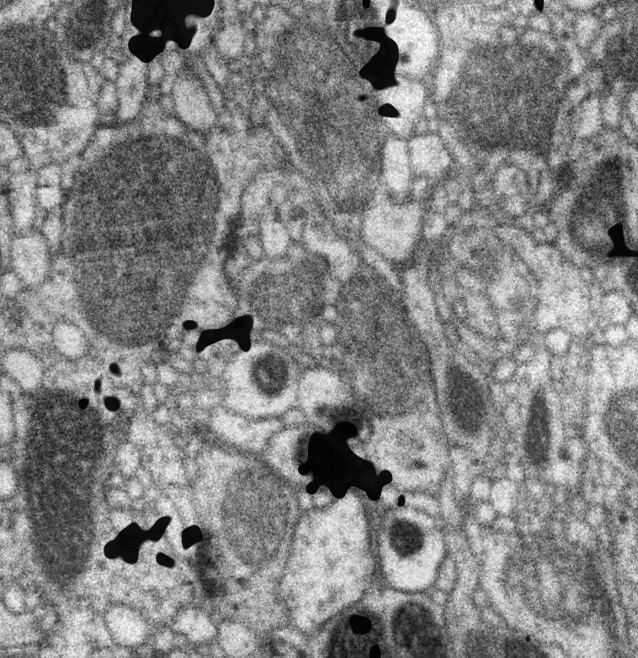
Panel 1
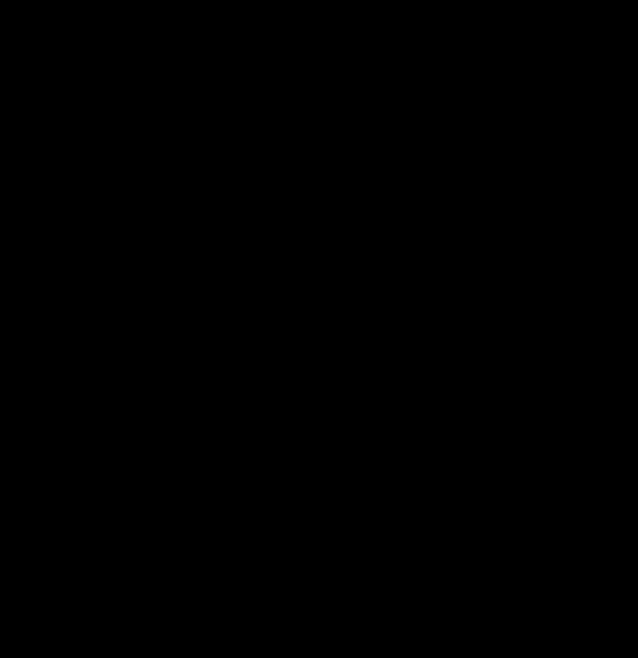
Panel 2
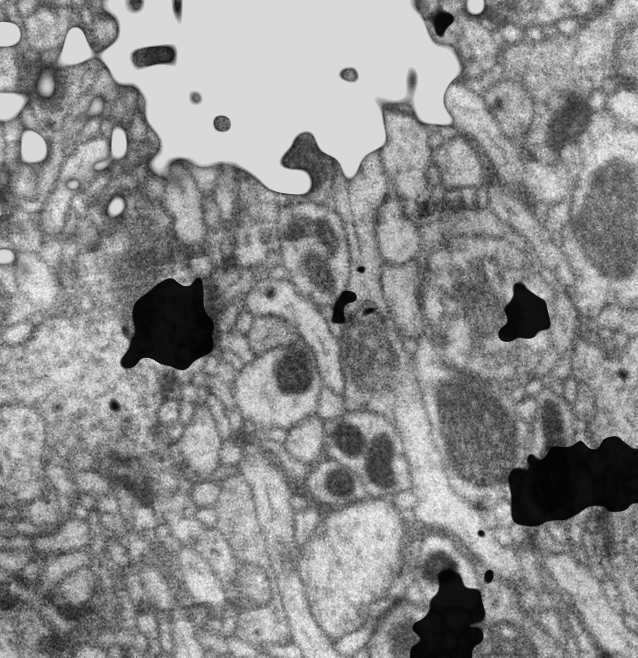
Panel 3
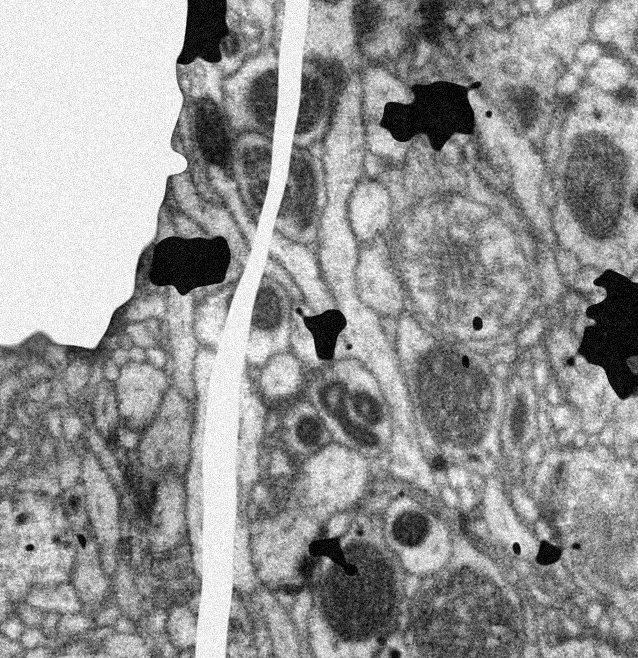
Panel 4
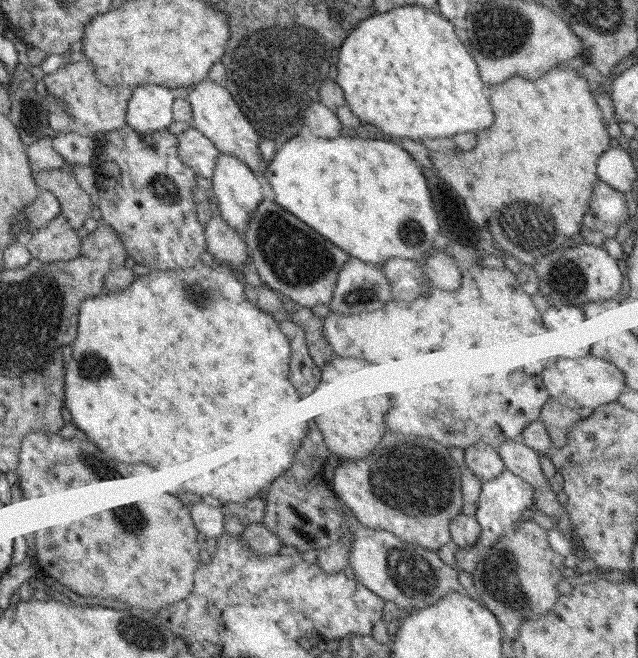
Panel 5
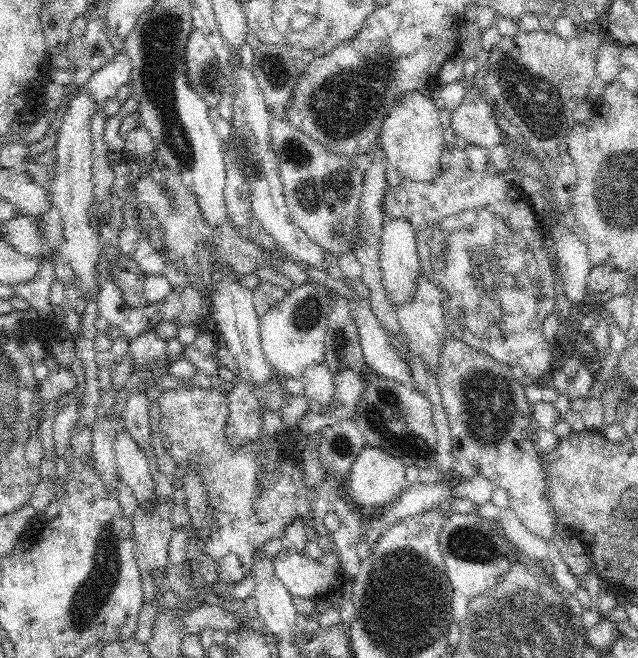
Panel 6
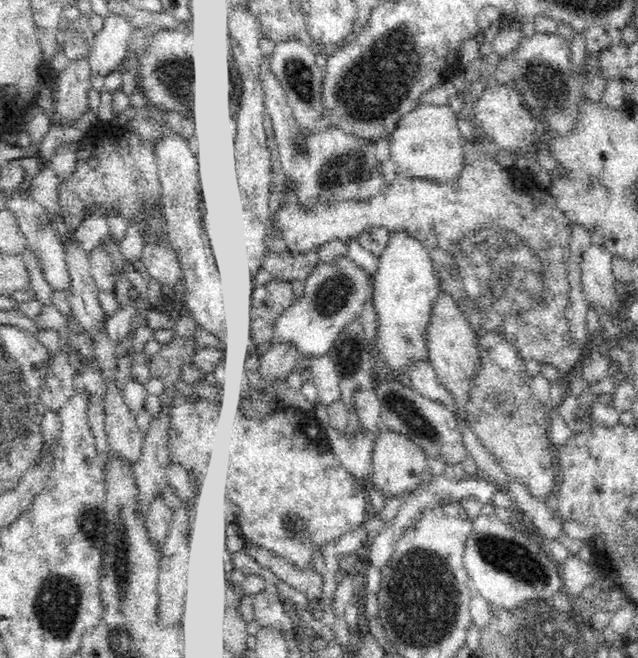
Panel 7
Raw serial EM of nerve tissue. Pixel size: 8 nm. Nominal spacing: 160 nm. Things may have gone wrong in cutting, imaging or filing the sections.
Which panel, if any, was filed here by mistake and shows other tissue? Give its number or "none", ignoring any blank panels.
5

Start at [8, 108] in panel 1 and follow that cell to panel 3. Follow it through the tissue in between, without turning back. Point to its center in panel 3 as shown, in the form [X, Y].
[49, 27]

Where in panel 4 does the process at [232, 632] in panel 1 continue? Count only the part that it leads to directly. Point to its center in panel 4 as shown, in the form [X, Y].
[183, 626]

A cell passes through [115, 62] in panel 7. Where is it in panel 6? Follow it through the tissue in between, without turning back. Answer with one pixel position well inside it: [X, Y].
[102, 87]

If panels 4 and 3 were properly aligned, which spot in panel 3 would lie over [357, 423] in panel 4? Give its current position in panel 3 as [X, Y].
[392, 467]

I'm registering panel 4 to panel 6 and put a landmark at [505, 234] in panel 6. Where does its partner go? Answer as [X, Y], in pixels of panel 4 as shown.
[481, 223]

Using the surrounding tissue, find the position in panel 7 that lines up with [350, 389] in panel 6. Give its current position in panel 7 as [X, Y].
[356, 389]

